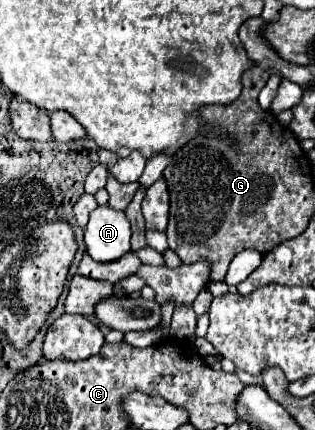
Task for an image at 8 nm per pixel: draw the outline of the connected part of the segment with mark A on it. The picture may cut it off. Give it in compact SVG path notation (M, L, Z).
M107 205L97 207L85 227L87 253L97 263L109 263L121 259L129 251L131 227L125 213Z

